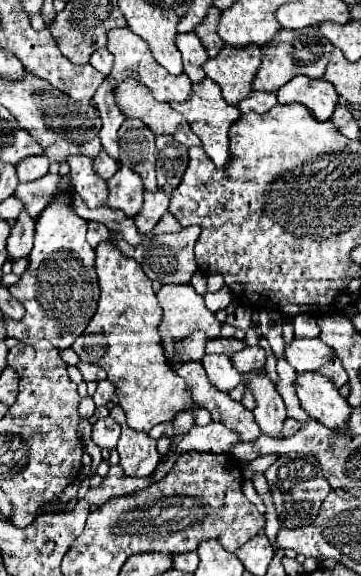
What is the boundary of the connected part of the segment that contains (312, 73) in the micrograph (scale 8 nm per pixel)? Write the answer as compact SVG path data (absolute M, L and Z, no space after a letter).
M319 26L301 28L301 32L283 28L269 44L263 46L263 64L257 78L253 80L253 90L277 92L285 82L289 82L297 74L303 74L309 78L321 78L325 74L331 52L333 52L333 44L329 44L329 40L321 36Z

